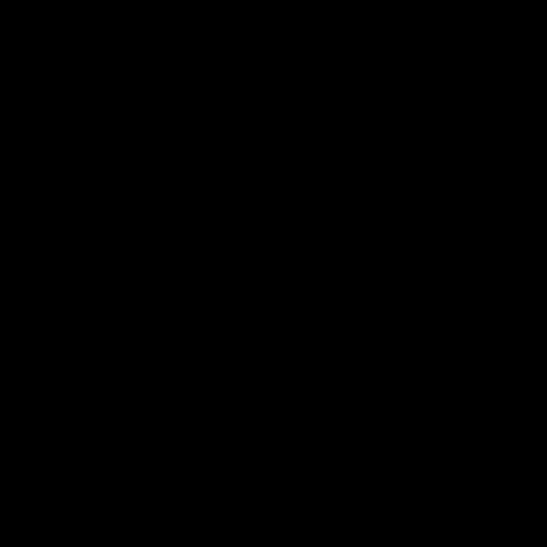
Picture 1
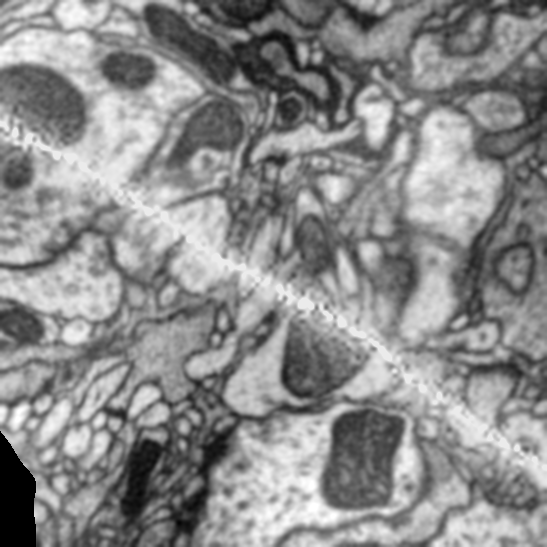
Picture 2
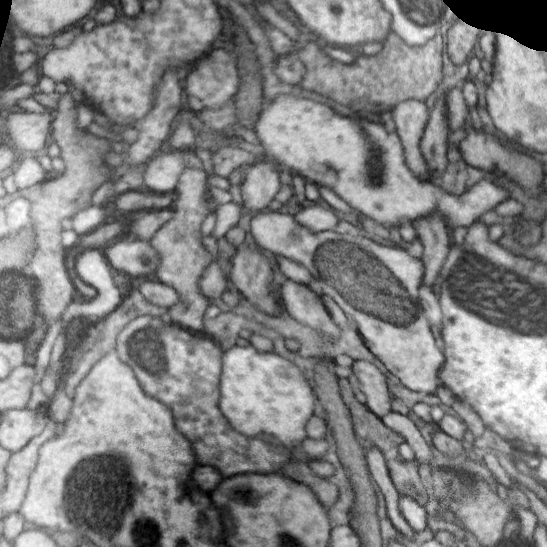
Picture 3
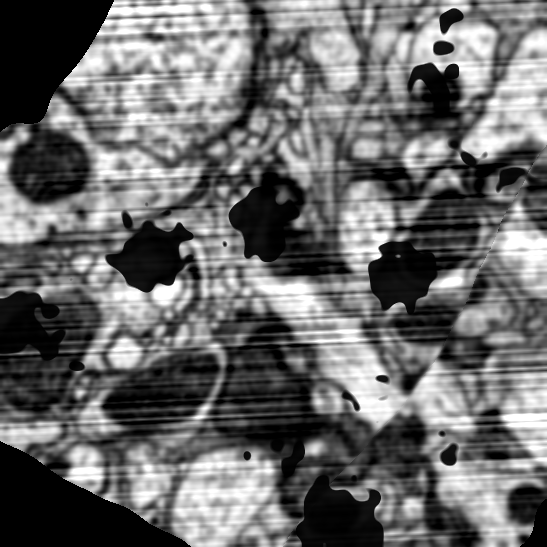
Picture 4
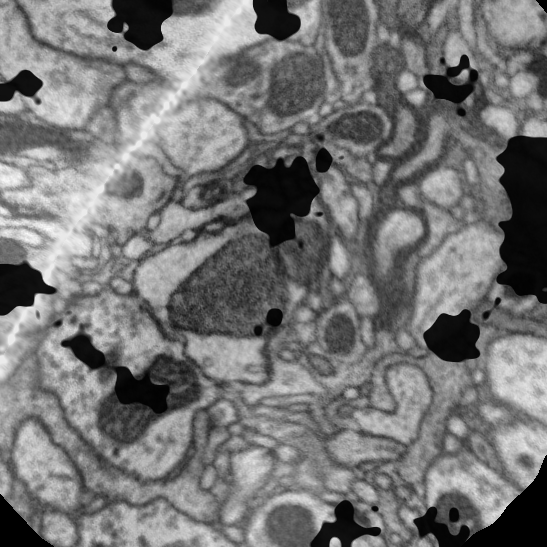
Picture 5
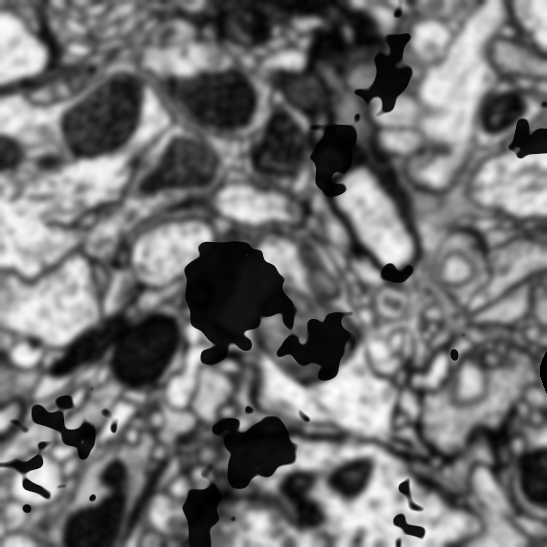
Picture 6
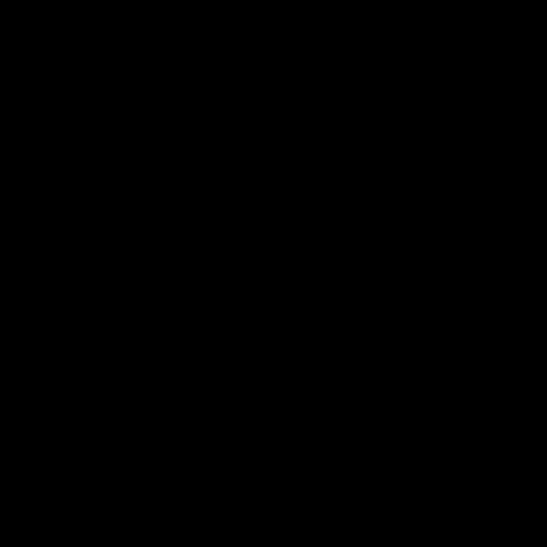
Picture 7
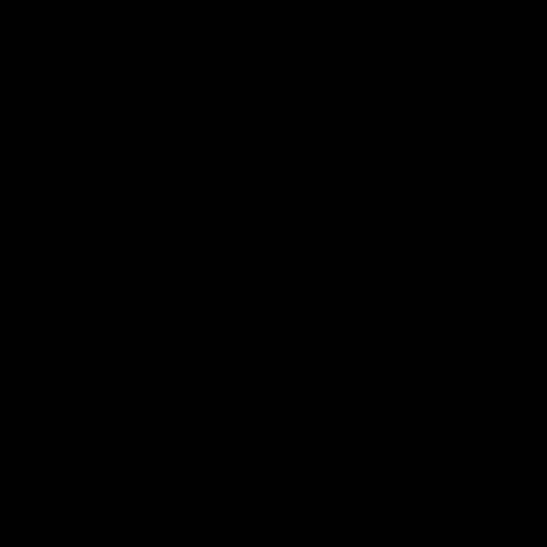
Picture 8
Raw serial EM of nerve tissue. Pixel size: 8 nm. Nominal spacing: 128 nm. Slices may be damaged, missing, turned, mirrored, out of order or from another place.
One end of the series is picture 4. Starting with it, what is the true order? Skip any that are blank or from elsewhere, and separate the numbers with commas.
4, 6, 5, 2, 3

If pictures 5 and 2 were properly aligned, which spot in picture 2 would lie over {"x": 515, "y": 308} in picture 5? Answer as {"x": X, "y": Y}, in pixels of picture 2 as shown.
{"x": 522, "y": 107}

